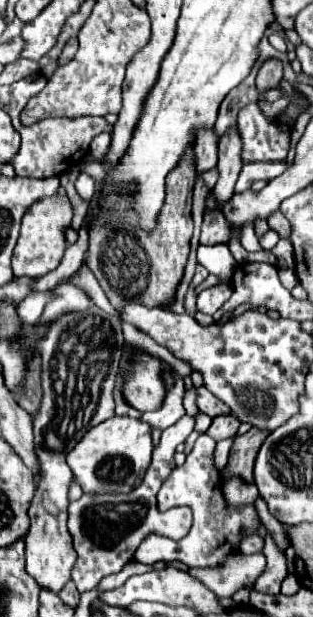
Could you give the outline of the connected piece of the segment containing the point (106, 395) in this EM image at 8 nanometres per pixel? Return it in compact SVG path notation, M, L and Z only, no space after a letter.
M91 305L91 309L83 313L59 317L53 325L49 325L45 337L41 339L43 403L39 413L33 417L39 483L29 509L31 527L25 537L25 559L27 573L35 577L41 589L49 589L53 593L59 593L67 585L71 569L77 561L77 553L67 531L67 489L73 481L73 473L65 463L65 455L91 427L113 417L113 385L119 371L123 341L119 319L101 311L97 305Z

